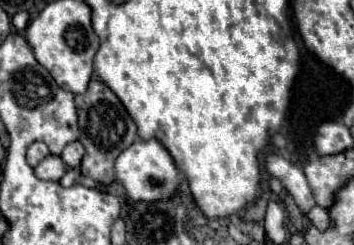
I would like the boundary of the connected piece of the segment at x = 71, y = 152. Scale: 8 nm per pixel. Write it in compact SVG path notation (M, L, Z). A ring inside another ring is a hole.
M73 141L73 143L69 143L69 145L63 149L61 159L63 159L63 161L69 165L69 167L79 167L83 153L85 153L83 145L81 145L79 141Z

